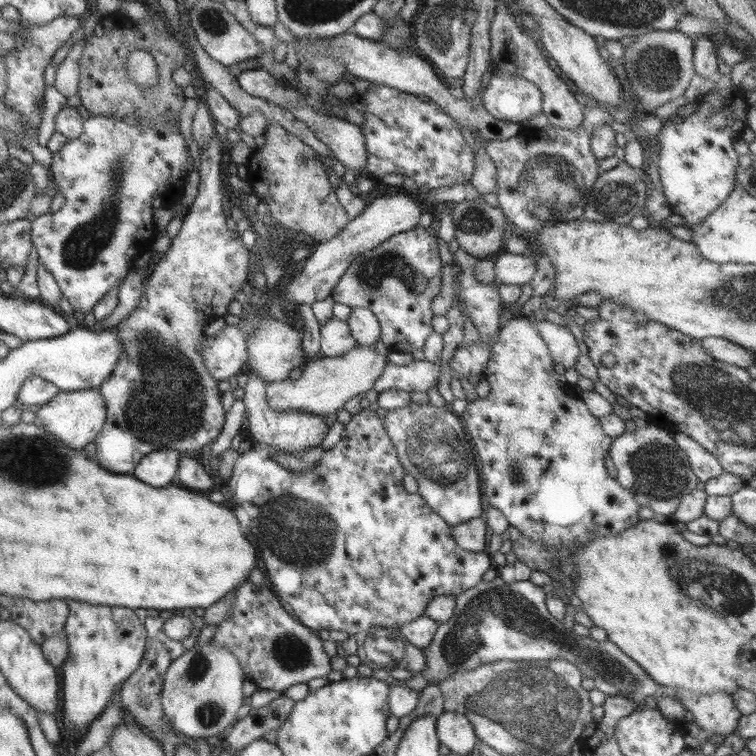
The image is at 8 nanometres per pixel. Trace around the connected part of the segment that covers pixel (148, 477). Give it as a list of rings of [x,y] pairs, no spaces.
[[[156,450],[140,460],[132,475],[154,488],[168,487],[176,481],[182,456],[177,450]]]

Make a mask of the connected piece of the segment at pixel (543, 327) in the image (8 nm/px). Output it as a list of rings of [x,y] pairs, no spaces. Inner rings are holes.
[[[546,319],[533,323],[548,346],[554,363],[562,364],[567,370],[575,367],[581,356],[579,343],[566,326],[558,326]]]

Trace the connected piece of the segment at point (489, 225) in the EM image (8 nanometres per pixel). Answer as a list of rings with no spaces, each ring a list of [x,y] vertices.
[[[482,194],[477,199],[455,203],[450,216],[456,225],[455,238],[459,242],[459,248],[476,259],[496,257],[496,252],[504,248],[504,230],[511,231],[512,227],[508,225],[507,217],[500,206],[494,207],[486,203]]]

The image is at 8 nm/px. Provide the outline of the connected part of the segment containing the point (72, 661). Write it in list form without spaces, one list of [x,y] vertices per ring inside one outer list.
[[[69,599],[68,606],[64,632],[69,642],[69,655],[63,666],[60,719],[66,728],[76,732],[76,739],[80,741],[91,722],[112,702],[116,688],[139,668],[145,653],[147,630],[133,609]]]

